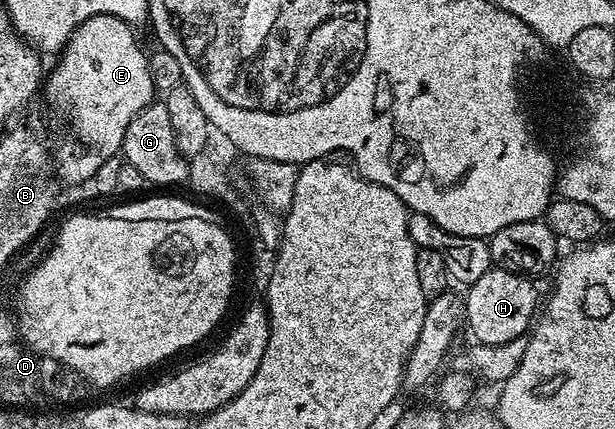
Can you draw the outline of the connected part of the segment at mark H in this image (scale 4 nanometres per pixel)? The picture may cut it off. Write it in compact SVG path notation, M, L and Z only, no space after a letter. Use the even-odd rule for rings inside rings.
M492 268L466 287L465 326L471 329L478 345L509 344L509 340L517 340L517 336L527 334L532 329L537 306L535 310L535 286L527 278L530 277L514 270Z

